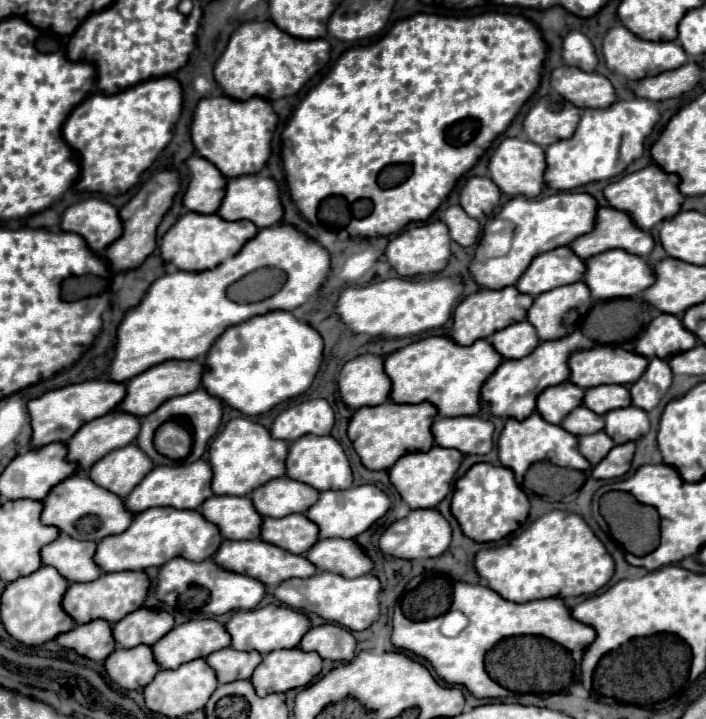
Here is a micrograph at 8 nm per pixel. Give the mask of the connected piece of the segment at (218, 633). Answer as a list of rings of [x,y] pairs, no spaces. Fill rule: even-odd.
[[[195,619],[173,627],[159,643],[153,645],[155,661],[163,669],[177,669],[197,657],[207,657],[213,651],[231,645],[231,635],[225,625],[215,619]]]

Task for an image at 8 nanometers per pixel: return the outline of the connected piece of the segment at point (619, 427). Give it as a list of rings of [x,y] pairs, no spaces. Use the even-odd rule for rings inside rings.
[[[623,407],[605,413],[605,433],[615,439],[617,445],[637,441],[649,431],[647,411],[639,407]]]

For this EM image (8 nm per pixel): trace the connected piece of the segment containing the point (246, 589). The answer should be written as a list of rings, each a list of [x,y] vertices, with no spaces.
[[[171,559],[171,563],[165,563],[159,571],[157,597],[175,617],[179,617],[179,621],[187,621],[203,615],[223,615],[227,611],[253,609],[265,597],[265,585],[249,575],[227,571],[213,559],[201,563],[189,559]]]

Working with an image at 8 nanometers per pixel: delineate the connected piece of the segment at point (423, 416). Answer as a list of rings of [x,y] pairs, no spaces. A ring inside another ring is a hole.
[[[385,401],[375,407],[361,407],[353,415],[347,433],[367,469],[391,469],[399,457],[413,451],[429,451],[435,445],[431,433],[431,423],[435,415],[437,407],[431,403],[399,405],[393,401]]]

